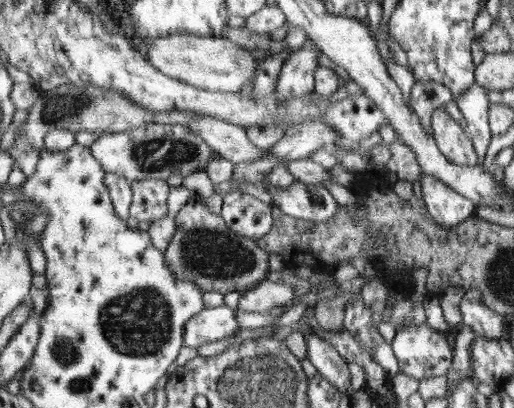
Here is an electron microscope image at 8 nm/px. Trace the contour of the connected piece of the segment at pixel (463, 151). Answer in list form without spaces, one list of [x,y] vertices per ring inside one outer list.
[[[441,107],[436,108],[430,117],[434,145],[437,145],[438,151],[444,155],[446,161],[453,162],[455,166],[474,167],[474,163],[478,163],[477,151],[470,145],[460,125]]]

